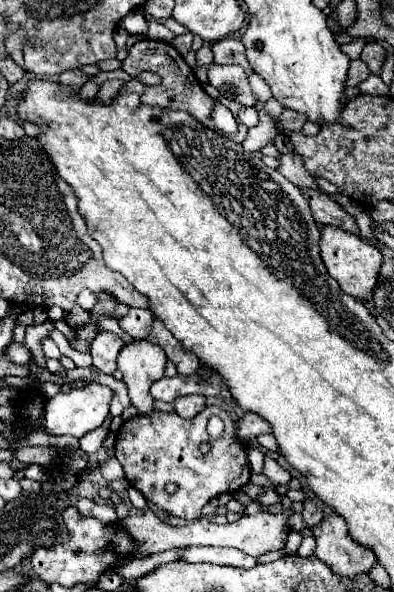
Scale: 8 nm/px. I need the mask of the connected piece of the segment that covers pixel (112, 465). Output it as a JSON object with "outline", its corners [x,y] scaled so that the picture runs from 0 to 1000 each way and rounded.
{"outline":[[[282,764],[282,770],[277,770],[277,777],[261,784],[261,787],[251,787],[256,791],[256,801],[261,801],[261,807],[272,811],[272,814],[282,814],[282,811],[302,811],[302,807],[312,807],[312,791],[302,787],[302,780],[297,780],[297,774],[287,770],[287,764]]]}

